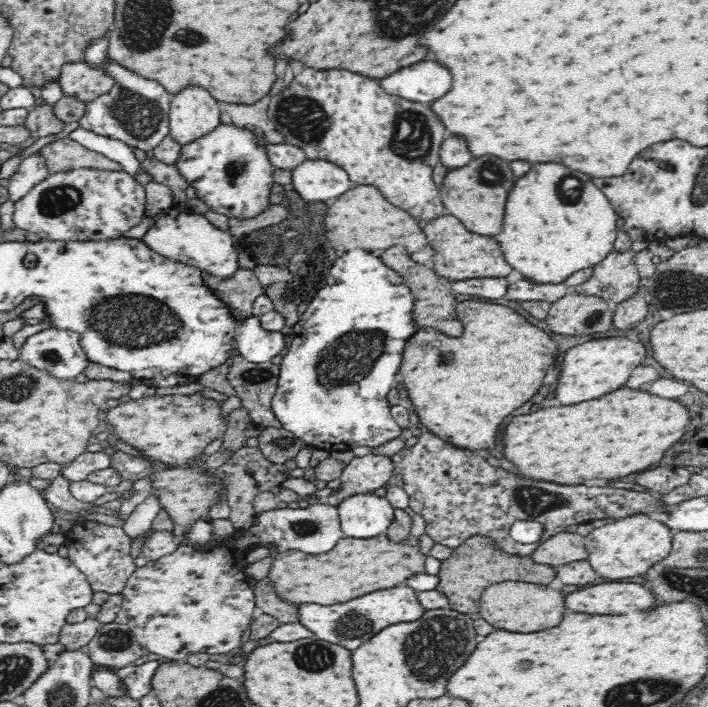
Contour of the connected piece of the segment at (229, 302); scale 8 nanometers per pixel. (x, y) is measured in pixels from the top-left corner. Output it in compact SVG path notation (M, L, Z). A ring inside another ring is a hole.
M240 267L231 277L220 278L208 273L201 275L202 281L210 291L230 309L230 315L236 321L253 315L253 302L258 295L264 294L258 278L250 269Z

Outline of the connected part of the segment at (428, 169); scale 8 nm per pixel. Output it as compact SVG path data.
M306 68L294 78L288 90L272 96L268 106L268 118L274 124L274 130L282 134L282 143L302 149L305 160L324 160L337 168L342 166L352 182L378 186L388 203L406 211L421 224L448 214L438 187L432 180L432 170L438 164L438 150L444 142L444 136L450 134L446 132L446 128L442 128L440 120L428 106L408 102L400 96L388 96L380 88L378 80L370 80L354 72L316 72L312 68Z

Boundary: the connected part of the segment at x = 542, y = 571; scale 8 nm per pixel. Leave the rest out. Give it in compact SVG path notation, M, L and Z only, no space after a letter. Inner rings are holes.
M476 535L467 538L453 553L441 560L437 589L449 598L449 608L462 614L478 612L482 592L491 584L516 580L516 582L532 582L532 584L550 584L556 576L554 568L550 565L534 562L528 558L516 558L504 552L496 541L490 537Z

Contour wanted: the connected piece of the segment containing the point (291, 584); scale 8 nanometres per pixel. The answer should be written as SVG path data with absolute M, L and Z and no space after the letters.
M386 534L369 539L345 536L324 554L280 549L271 562L268 583L282 601L294 606L310 603L330 606L405 583L409 576L424 573L425 560L415 542L395 543Z

